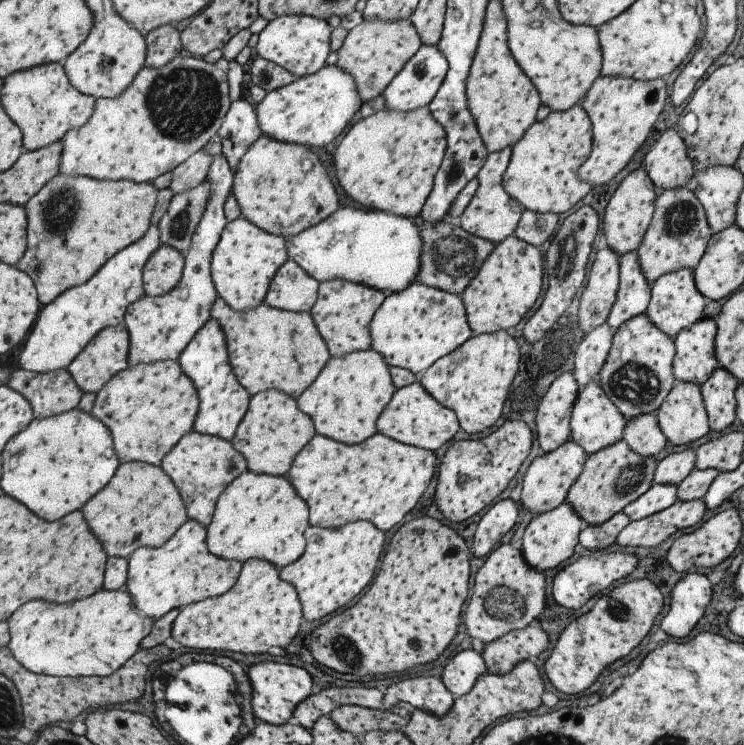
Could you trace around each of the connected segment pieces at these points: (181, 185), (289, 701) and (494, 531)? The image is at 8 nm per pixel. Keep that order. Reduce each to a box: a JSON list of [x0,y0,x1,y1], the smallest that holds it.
[[169,148,213,194],[247,662,312,725],[474,498,518,557]]

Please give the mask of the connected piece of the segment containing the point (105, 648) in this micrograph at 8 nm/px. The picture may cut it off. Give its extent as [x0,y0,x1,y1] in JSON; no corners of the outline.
[7,588,155,677]

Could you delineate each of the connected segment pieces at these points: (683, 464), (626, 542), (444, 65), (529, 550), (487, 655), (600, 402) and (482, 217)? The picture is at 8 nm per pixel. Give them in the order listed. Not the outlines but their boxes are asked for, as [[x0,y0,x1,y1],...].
[[653,449,696,485],[617,499,706,548],[382,44,449,112],[521,502,584,572],[480,623,548,675],[571,380,628,456],[460,147,523,244]]

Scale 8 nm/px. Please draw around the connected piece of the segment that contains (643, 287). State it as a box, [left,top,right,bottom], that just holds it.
[607,251,651,332]

